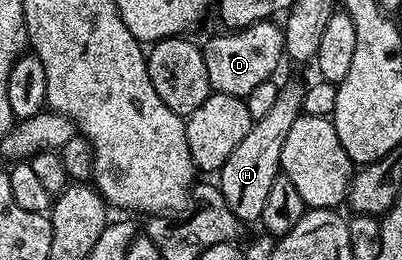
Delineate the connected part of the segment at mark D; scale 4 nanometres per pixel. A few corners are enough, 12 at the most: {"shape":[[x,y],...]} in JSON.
{"shape":[[274,20],[201,49],[211,91],[245,100],[275,77],[286,35]]}

